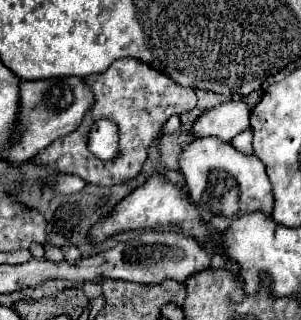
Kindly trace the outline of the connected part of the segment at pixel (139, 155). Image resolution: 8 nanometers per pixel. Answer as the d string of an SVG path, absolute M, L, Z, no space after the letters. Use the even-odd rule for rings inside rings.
M135 58L115 60L111 64L111 68L107 68L97 78L87 76L85 84L95 94L95 102L87 110L83 122L79 124L79 130L75 130L73 134L67 134L63 138L57 138L51 146L47 146L47 150L37 154L35 162L37 164L55 164L57 172L77 174L77 176L85 178L87 182L99 184L99 186L115 186L115 184L135 178L147 158L147 148L151 146L159 128L169 120L169 116L189 112L197 104L195 90L175 86L175 82L171 82L171 78L167 78L165 74L159 74L155 68L151 68L145 62L139 62ZM99 118L111 118L119 126L121 156L113 162L99 162L87 150L89 128Z

